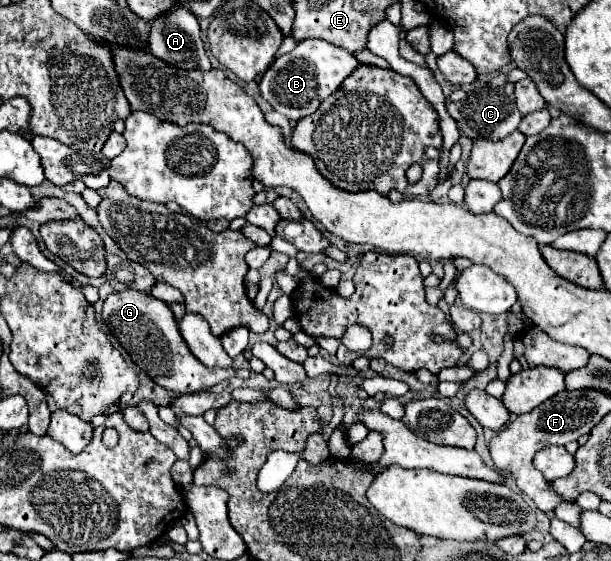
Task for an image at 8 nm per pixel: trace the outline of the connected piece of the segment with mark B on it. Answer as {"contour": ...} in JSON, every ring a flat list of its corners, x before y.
{"contour":[[302,40,292,52,274,60,260,80,260,94,272,104,272,108,284,114,290,120,300,120,312,114,324,98,334,94,342,80,356,68,360,62,346,50,332,46,324,40]]}

